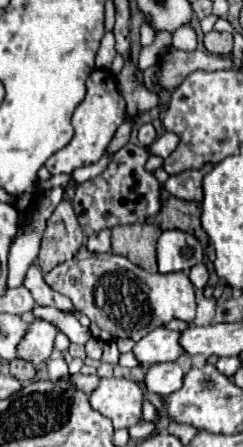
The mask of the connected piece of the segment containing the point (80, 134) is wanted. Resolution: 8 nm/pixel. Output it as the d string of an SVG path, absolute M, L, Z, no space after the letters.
M93 70L87 78L87 94L85 98L81 100L81 104L75 108L73 112L73 128L75 128L75 136L73 140L61 148L59 152L55 152L45 168L51 172L51 174L65 174L65 172L73 172L75 168L81 168L81 166L89 166L93 164L95 160L101 158L101 154L105 152L107 144L111 142L115 130L119 128L119 124L123 122L125 118L125 100L115 84L115 76L111 72L105 72L105 70Z

